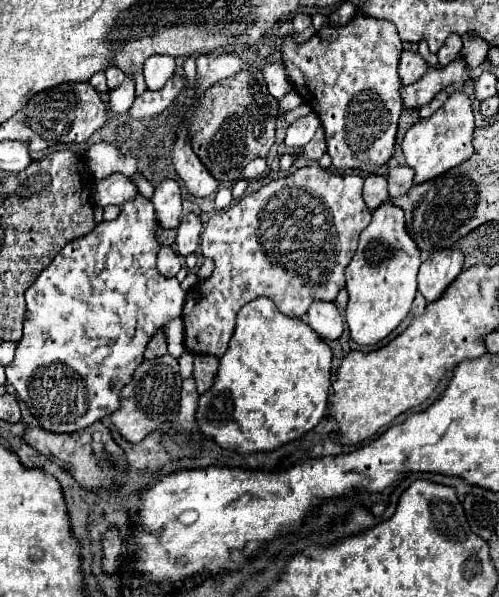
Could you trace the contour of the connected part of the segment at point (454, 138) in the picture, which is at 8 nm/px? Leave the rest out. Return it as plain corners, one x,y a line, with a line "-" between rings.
453,93
445,105
441,109
435,111
433,117
429,119
419,119
413,127
409,127
409,131
405,133
403,139
403,155
407,161
407,167
411,167
415,171
415,183
425,183
453,167
457,167
459,163
467,161
473,155
473,131
475,131
475,123
473,123
473,109
471,109
471,99
465,93

